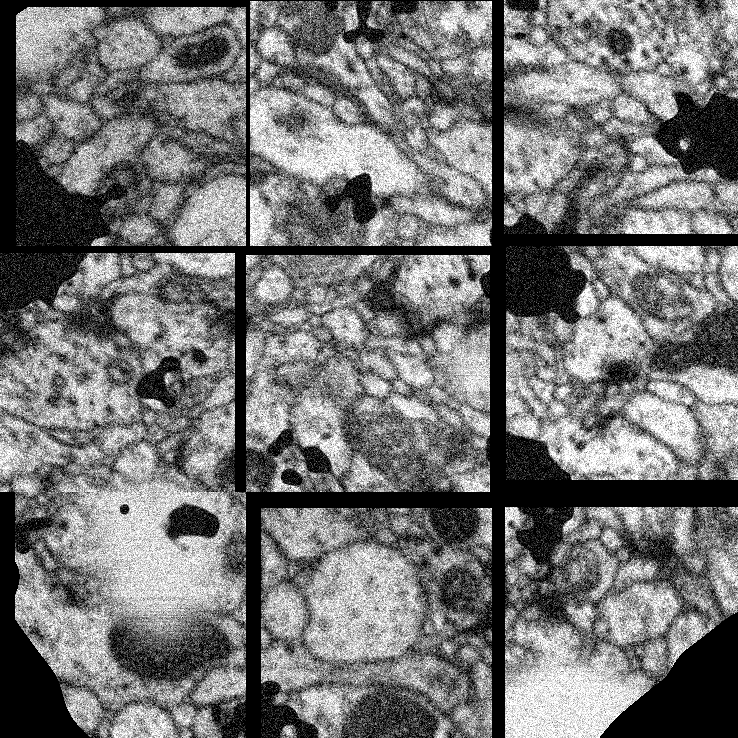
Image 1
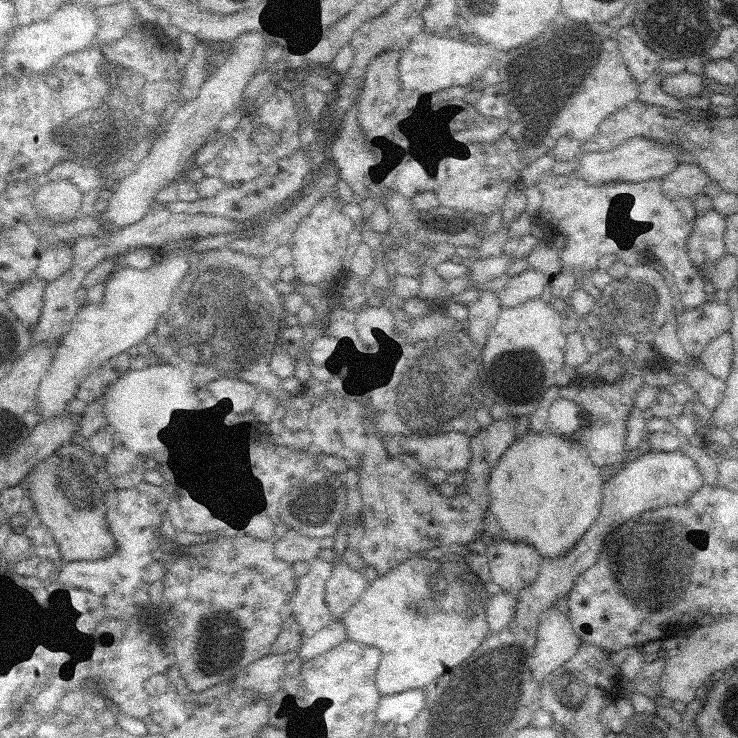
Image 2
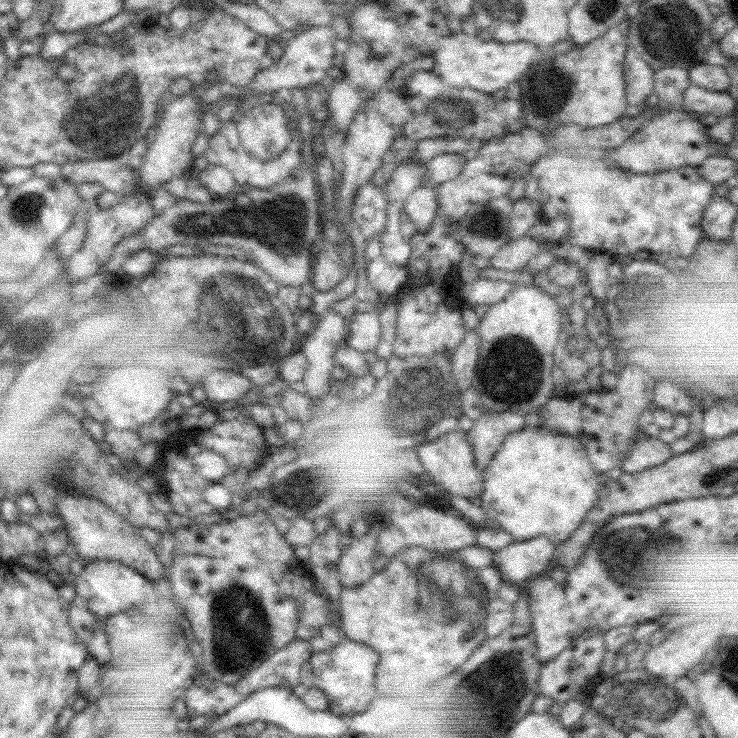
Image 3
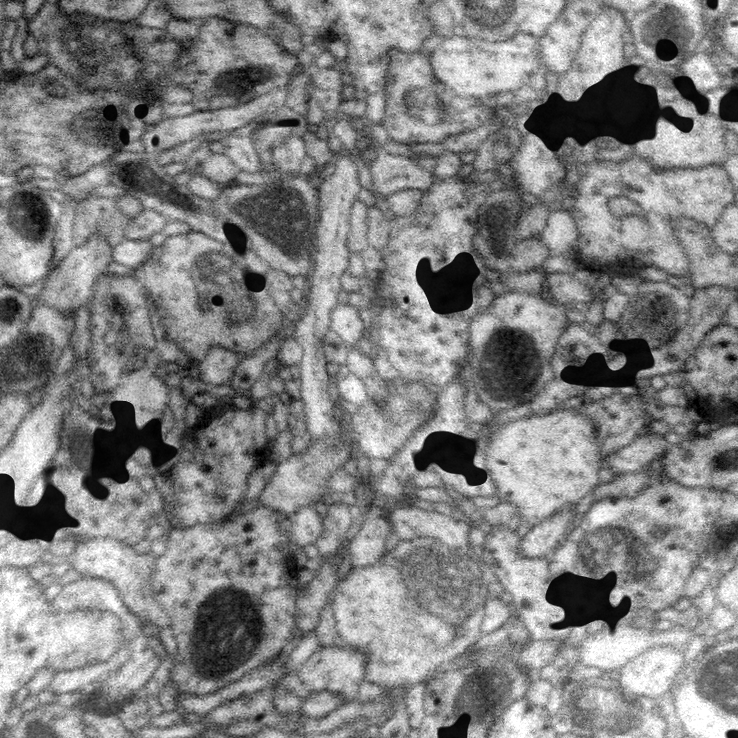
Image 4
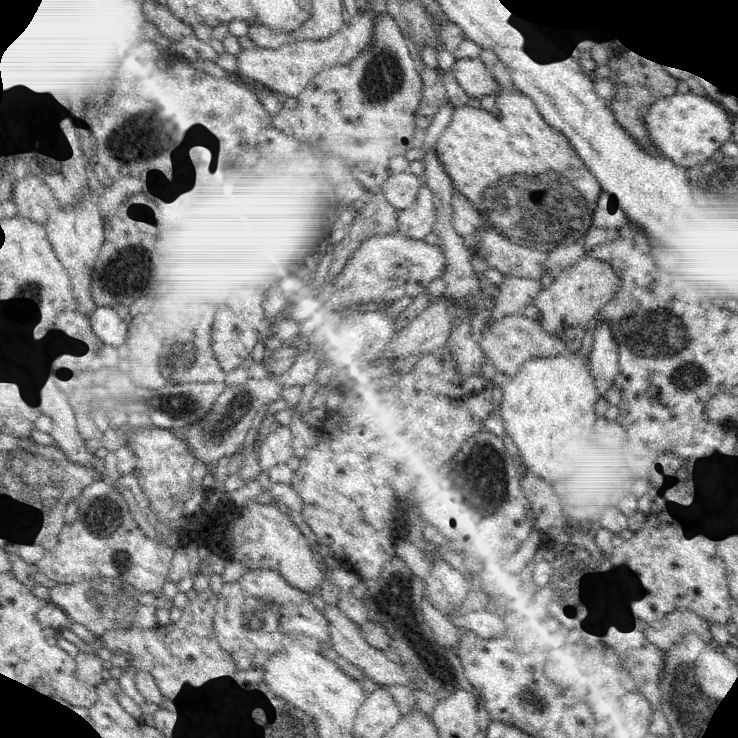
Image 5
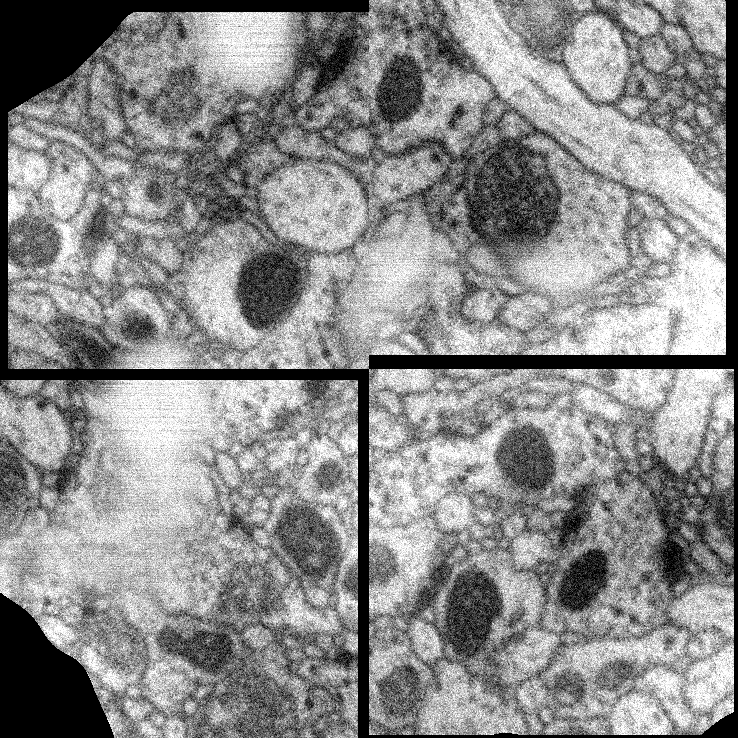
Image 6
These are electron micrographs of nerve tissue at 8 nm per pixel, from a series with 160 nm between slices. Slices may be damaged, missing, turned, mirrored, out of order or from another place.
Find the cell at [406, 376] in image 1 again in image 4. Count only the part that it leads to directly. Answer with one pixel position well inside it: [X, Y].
[346, 320]

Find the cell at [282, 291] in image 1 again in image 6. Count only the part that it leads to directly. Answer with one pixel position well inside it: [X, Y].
[454, 512]

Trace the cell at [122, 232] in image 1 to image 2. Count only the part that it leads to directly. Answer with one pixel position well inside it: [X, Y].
[127, 469]

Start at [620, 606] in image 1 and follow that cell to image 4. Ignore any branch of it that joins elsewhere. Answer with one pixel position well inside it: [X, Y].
[737, 225]

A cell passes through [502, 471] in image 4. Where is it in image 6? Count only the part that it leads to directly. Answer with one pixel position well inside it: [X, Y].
[317, 205]

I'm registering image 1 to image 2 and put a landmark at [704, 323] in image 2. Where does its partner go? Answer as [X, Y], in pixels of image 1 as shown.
[600, 650]

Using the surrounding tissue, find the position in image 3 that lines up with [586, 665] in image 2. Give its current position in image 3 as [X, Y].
[593, 647]

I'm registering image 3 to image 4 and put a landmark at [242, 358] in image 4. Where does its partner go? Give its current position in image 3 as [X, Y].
[242, 371]

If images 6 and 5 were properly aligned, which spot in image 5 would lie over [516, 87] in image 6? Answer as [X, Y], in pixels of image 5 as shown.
[640, 207]

